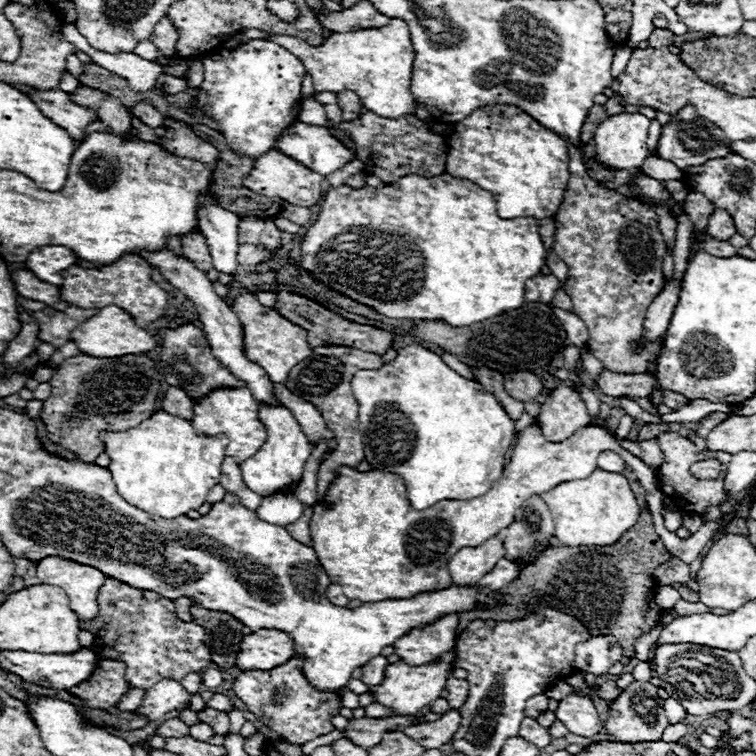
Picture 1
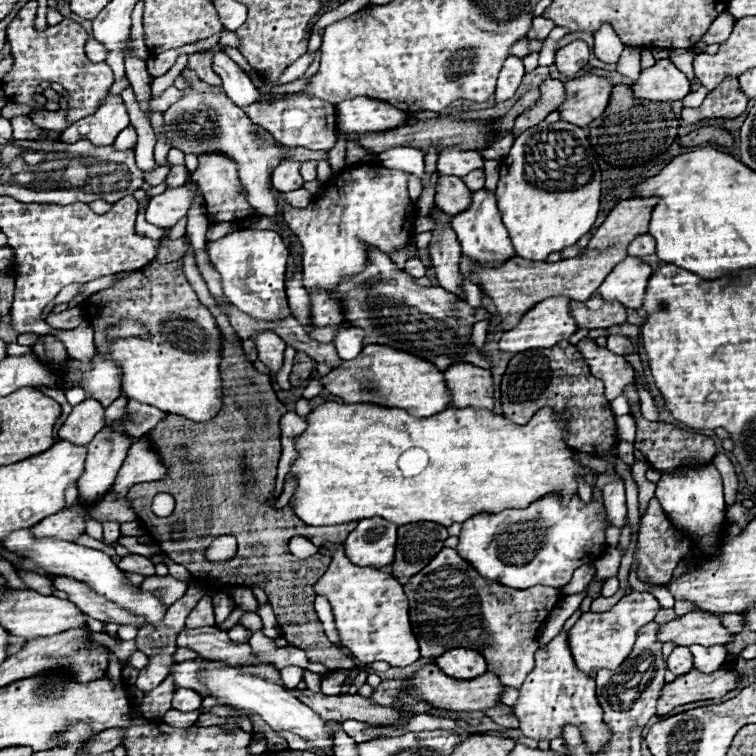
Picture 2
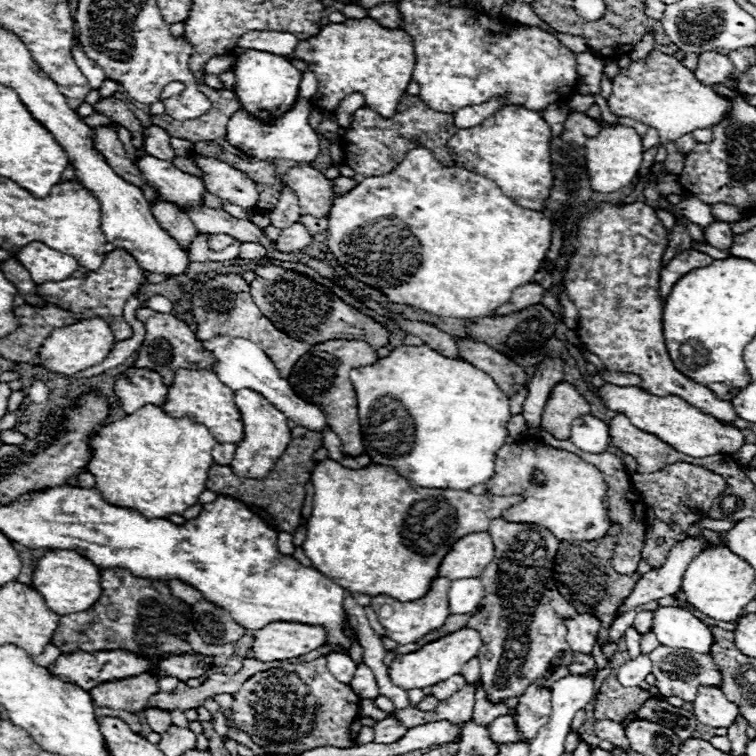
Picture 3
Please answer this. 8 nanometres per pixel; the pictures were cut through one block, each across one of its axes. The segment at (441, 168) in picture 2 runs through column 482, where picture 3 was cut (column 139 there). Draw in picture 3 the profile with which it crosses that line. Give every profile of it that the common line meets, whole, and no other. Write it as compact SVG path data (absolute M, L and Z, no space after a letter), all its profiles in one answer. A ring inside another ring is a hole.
M154 156L138 158L138 168L144 172L146 180L158 188L160 200L178 206L204 206L206 184L200 176L186 174L172 166L172 162L158 160Z

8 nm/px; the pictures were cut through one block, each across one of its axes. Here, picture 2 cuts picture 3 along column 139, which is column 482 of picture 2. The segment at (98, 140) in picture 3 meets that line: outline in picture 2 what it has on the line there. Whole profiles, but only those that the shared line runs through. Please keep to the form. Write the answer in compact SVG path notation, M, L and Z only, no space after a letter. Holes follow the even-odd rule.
M474 170L472 174L468 174L468 176L464 176L464 182L466 182L466 186L470 188L470 190L480 190L482 186L484 186L484 170Z

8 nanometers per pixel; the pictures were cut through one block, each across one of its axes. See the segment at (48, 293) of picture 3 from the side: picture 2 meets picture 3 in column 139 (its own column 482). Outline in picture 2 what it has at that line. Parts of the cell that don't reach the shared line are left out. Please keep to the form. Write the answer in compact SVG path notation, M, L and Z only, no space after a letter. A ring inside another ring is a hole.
M630 198L622 200L604 220L604 224L596 230L588 246L578 254L576 258L560 260L556 264L548 262L530 262L524 258L510 258L510 262L504 262L502 266L484 266L478 262L472 262L472 278L478 278L478 286L484 290L486 296L492 298L496 312L500 316L498 332L514 328L520 318L526 314L528 308L534 304L552 298L552 296L568 296L572 300L584 302L588 296L596 294L598 286L604 282L606 274L622 262L628 254L626 248L628 244L648 232L648 222L650 222L650 212L656 206L656 198Z

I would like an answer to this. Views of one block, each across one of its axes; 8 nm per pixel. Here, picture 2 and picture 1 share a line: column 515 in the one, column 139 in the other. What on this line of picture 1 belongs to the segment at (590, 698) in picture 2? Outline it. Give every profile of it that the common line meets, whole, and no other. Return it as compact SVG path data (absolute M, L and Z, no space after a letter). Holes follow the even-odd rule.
M162 680L146 690L146 696L136 712L150 720L156 720L166 712L176 710L180 704L184 704L188 700L190 700L190 694L182 688L180 682Z

